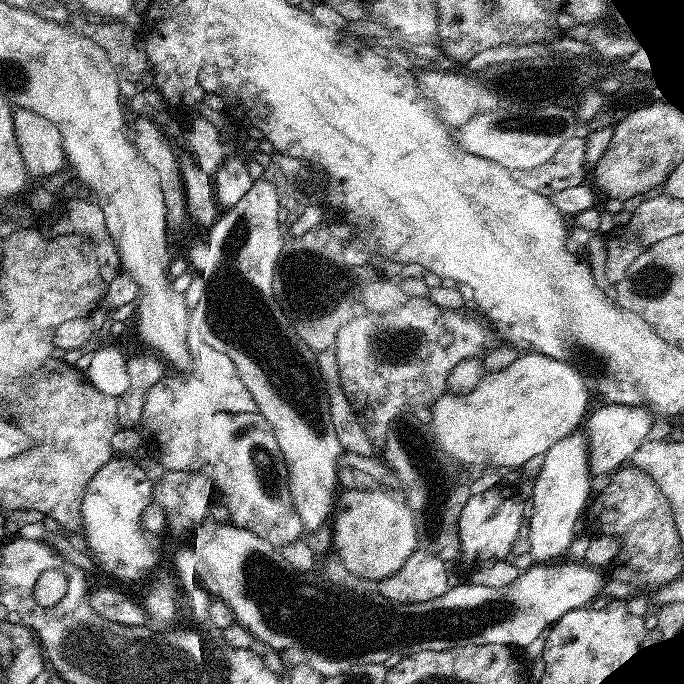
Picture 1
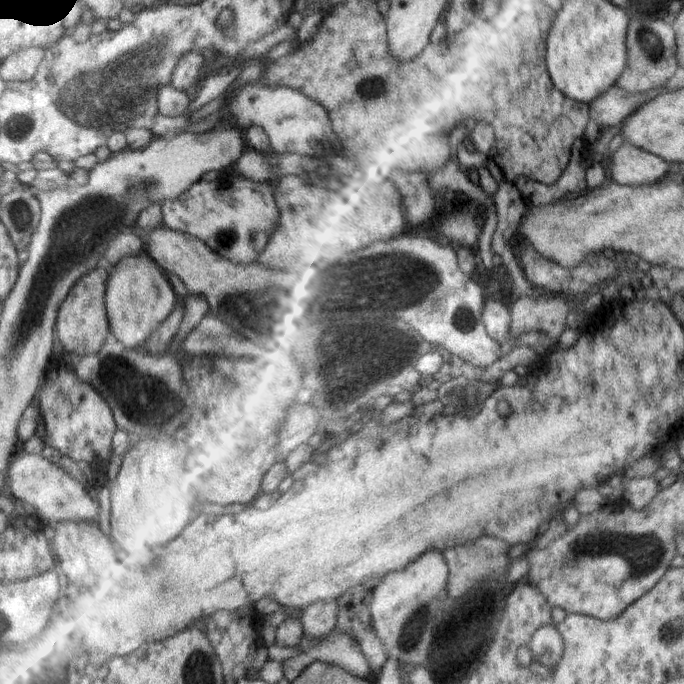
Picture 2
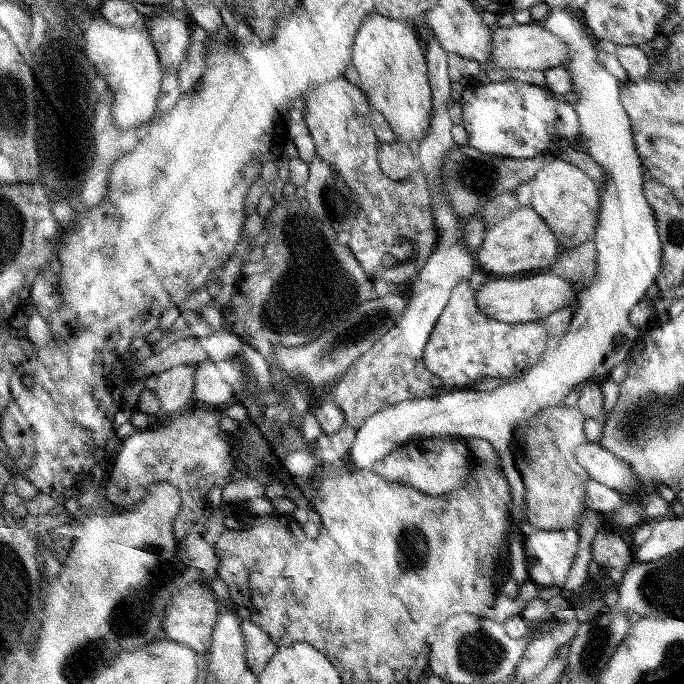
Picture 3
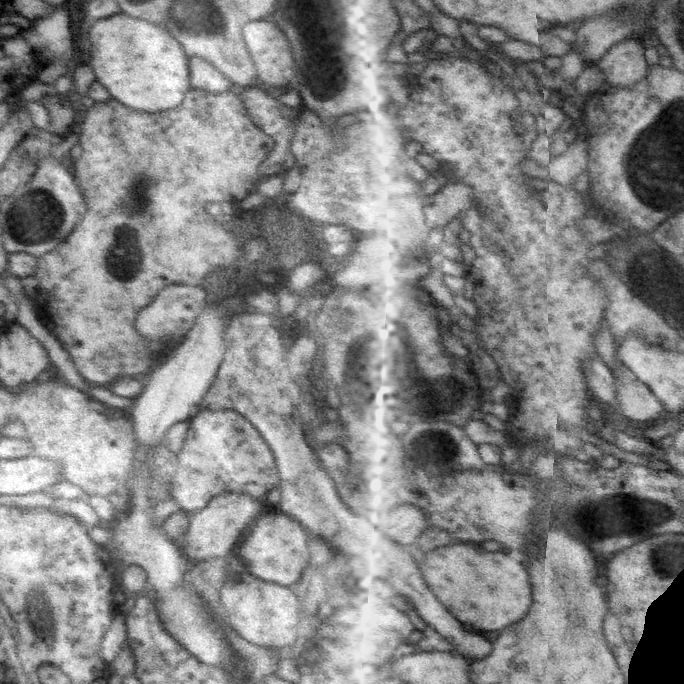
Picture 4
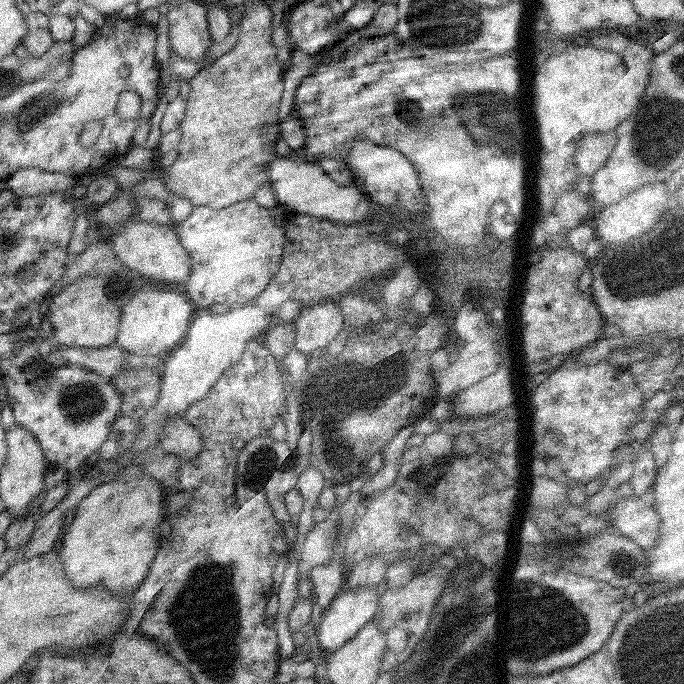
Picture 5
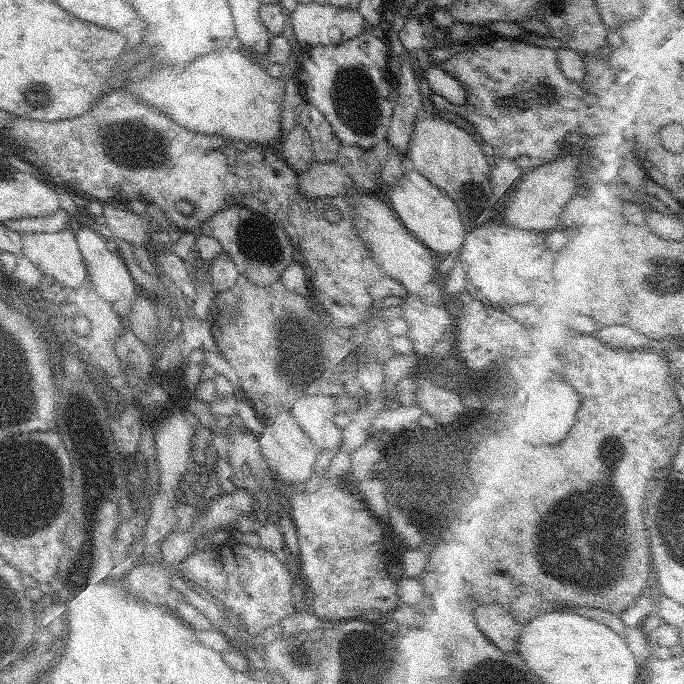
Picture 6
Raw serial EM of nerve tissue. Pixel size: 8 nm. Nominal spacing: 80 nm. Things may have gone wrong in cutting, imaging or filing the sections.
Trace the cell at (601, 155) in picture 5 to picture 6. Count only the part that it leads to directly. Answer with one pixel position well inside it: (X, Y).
(501, 630)

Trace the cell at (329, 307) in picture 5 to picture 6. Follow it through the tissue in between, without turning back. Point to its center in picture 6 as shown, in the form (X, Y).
(122, 150)

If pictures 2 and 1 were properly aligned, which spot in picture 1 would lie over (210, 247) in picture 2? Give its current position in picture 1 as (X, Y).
(285, 473)

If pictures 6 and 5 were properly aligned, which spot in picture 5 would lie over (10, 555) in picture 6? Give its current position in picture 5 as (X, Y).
(599, 629)

